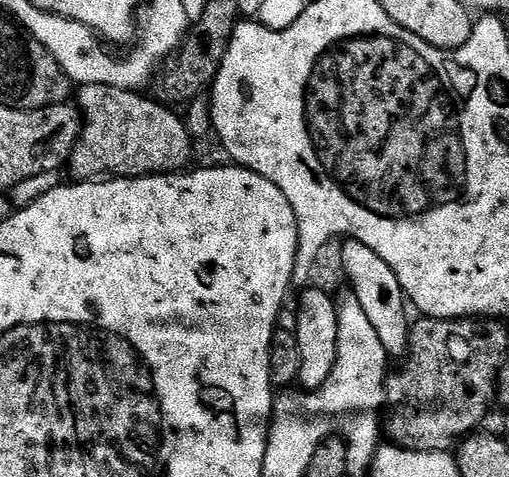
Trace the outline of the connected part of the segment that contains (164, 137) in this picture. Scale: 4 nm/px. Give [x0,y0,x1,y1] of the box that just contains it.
[67,84,193,182]

